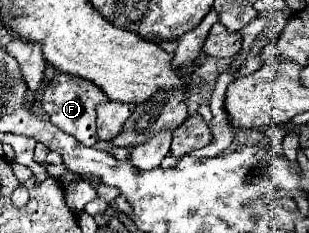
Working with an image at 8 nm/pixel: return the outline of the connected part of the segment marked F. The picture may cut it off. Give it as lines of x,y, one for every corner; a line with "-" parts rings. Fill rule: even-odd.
58,72
46,86
40,102
44,112
50,116
50,122
56,124
56,128
74,136
84,146
94,146
96,144
96,106
106,100
108,100
106,94
90,80

